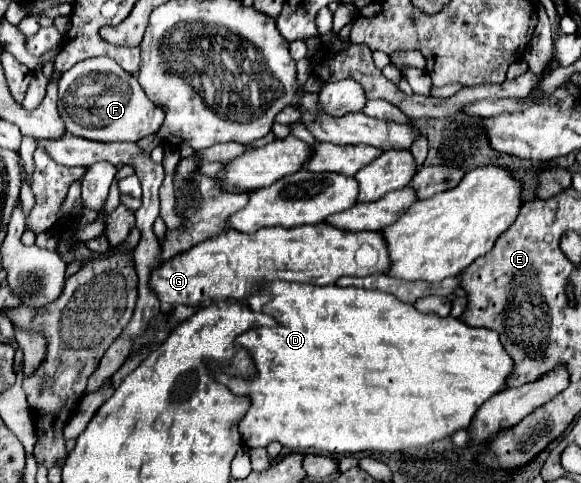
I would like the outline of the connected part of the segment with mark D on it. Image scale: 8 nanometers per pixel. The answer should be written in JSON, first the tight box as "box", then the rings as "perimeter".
{"box":[216,282,514,454],"perimeter":[[[272,282],[272,284],[266,284],[266,288],[262,288],[262,292],[254,294],[248,300],[248,306],[254,308],[256,312],[266,312],[278,320],[278,326],[274,326],[274,328],[248,330],[244,334],[240,334],[236,340],[252,354],[258,374],[252,380],[228,378],[228,376],[222,376],[222,372],[216,374],[216,378],[222,384],[226,384],[232,392],[252,398],[250,410],[240,420],[240,434],[244,440],[248,440],[248,444],[246,444],[248,448],[258,448],[258,446],[266,448],[270,442],[280,442],[282,446],[292,448],[296,452],[312,450],[312,452],[320,452],[320,454],[356,454],[356,452],[364,452],[364,450],[402,452],[408,448],[426,446],[426,444],[432,444],[432,442],[438,442],[442,438],[452,436],[456,430],[468,428],[474,414],[478,412],[478,408],[492,394],[498,394],[508,388],[508,378],[514,372],[514,362],[510,360],[510,354],[502,348],[498,332],[488,330],[488,328],[472,328],[454,316],[438,318],[434,314],[422,314],[412,304],[406,304],[406,302],[398,300],[396,296],[390,296],[390,294],[378,292],[378,290],[362,290],[362,288],[354,288],[354,286],[342,288],[336,284],[314,286],[314,284],[296,284],[296,282]]]}

